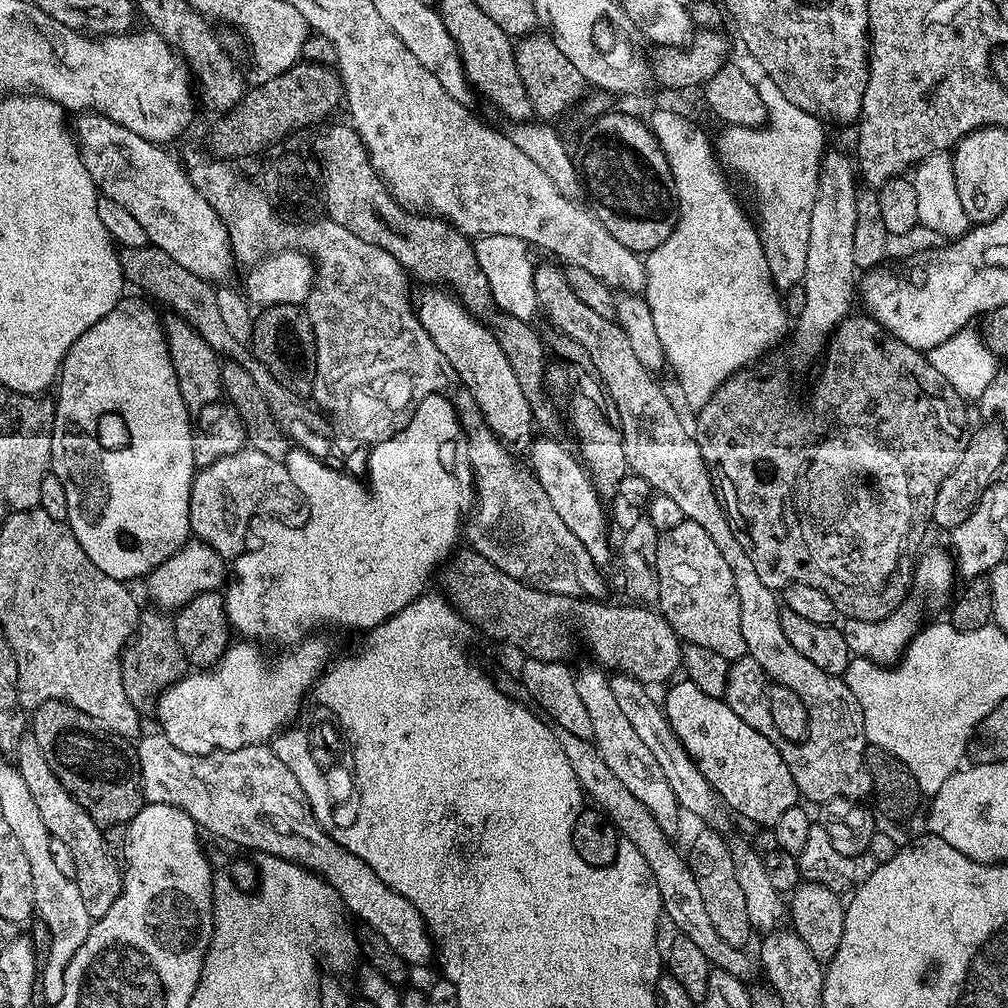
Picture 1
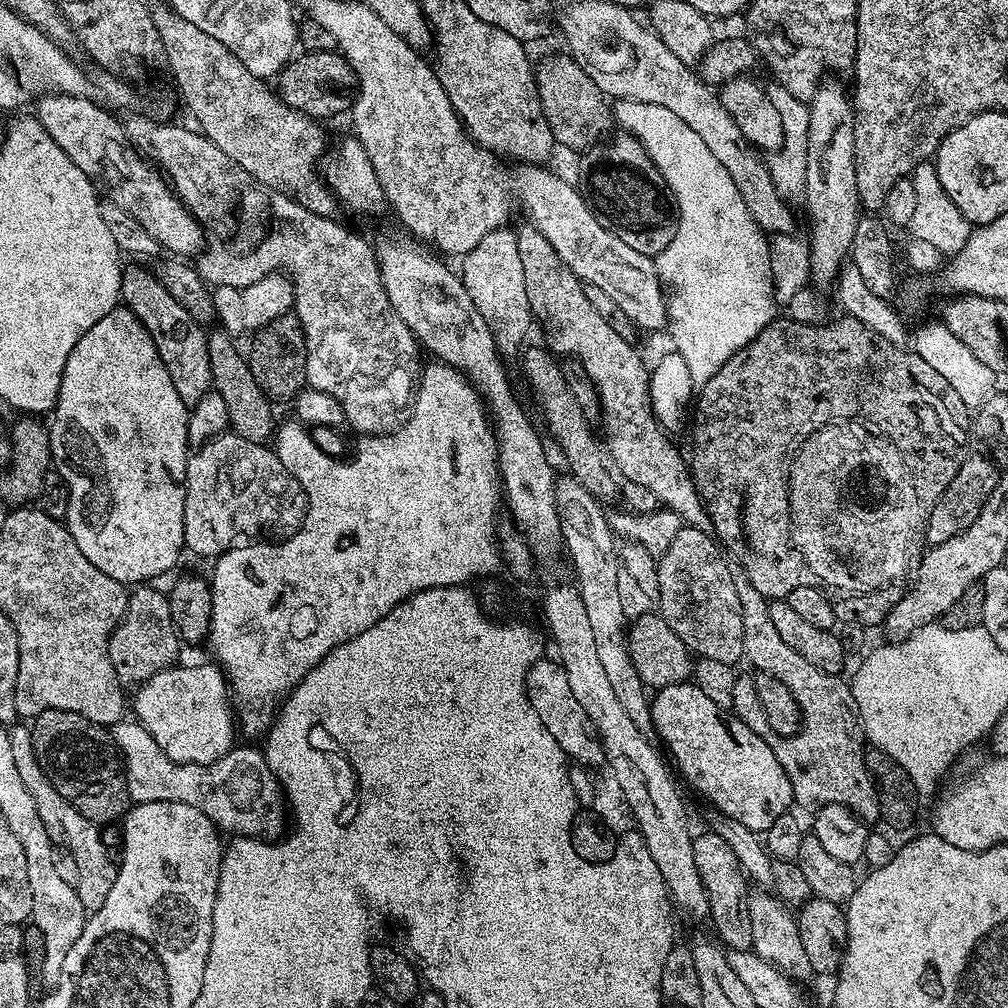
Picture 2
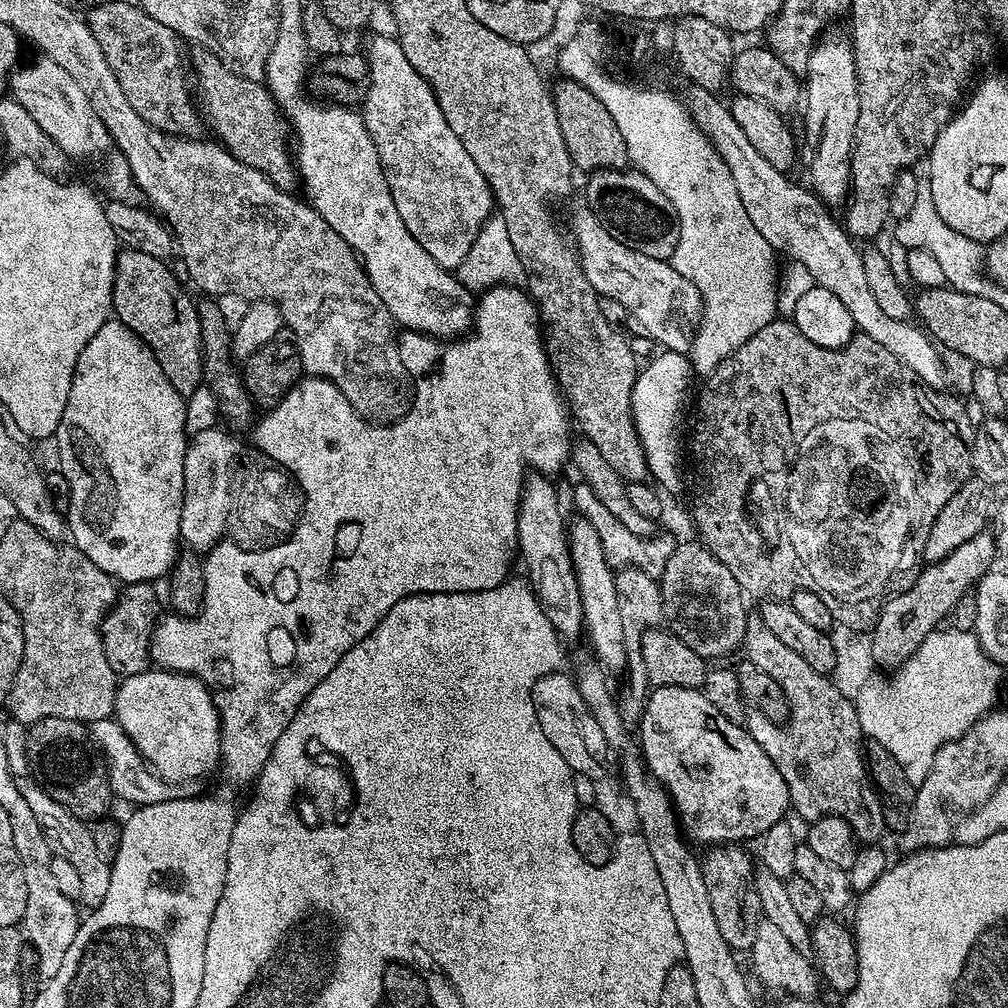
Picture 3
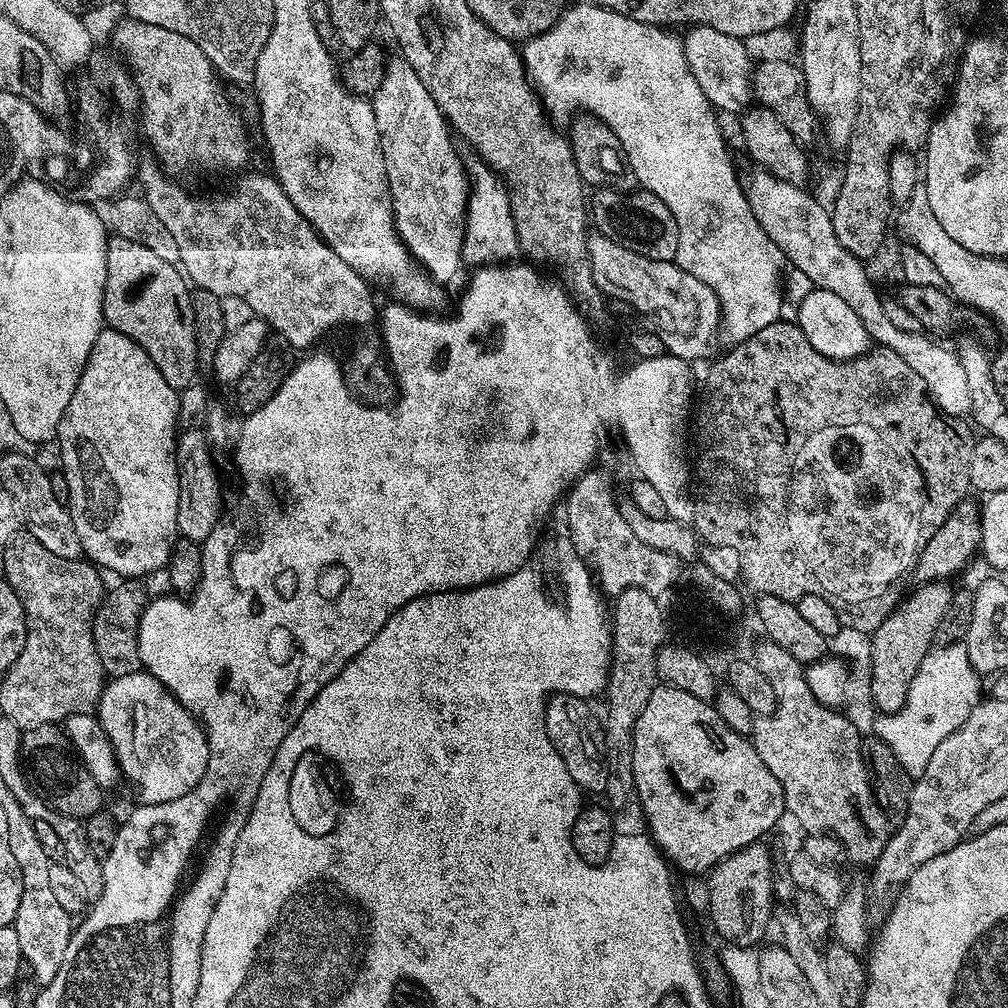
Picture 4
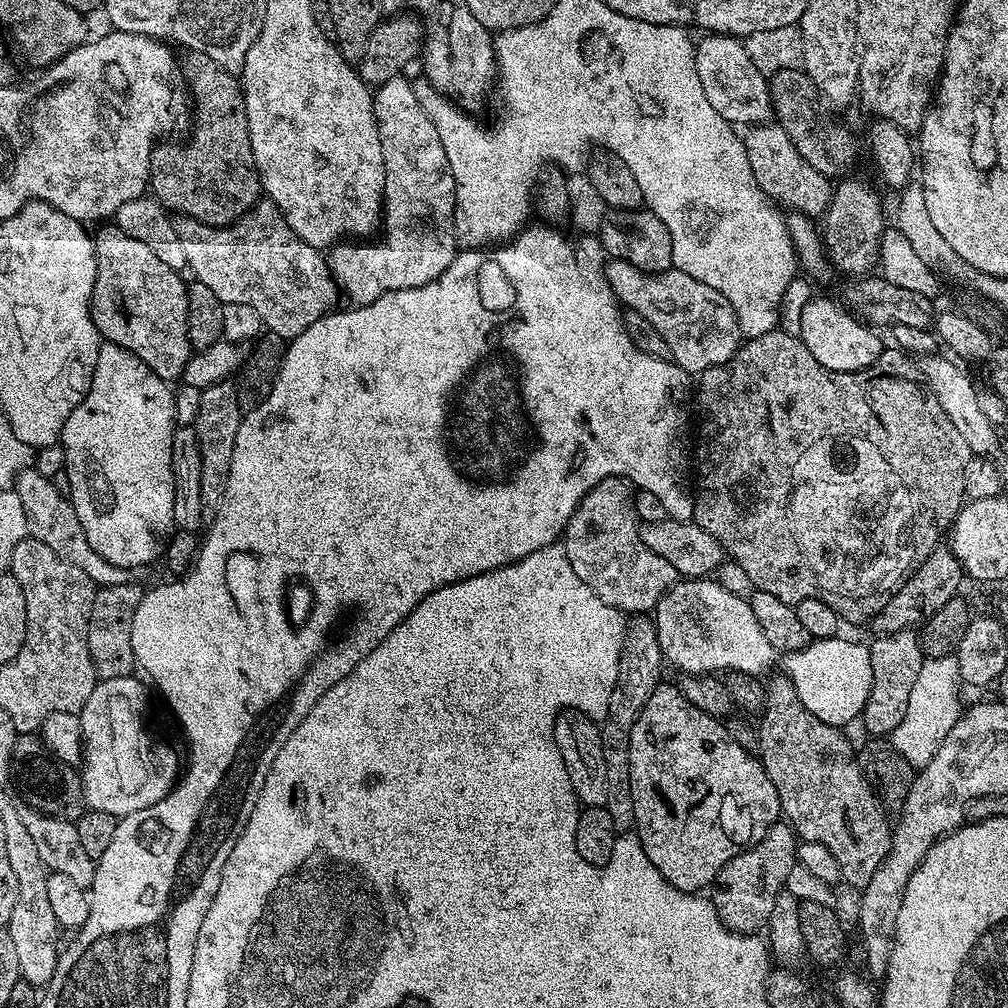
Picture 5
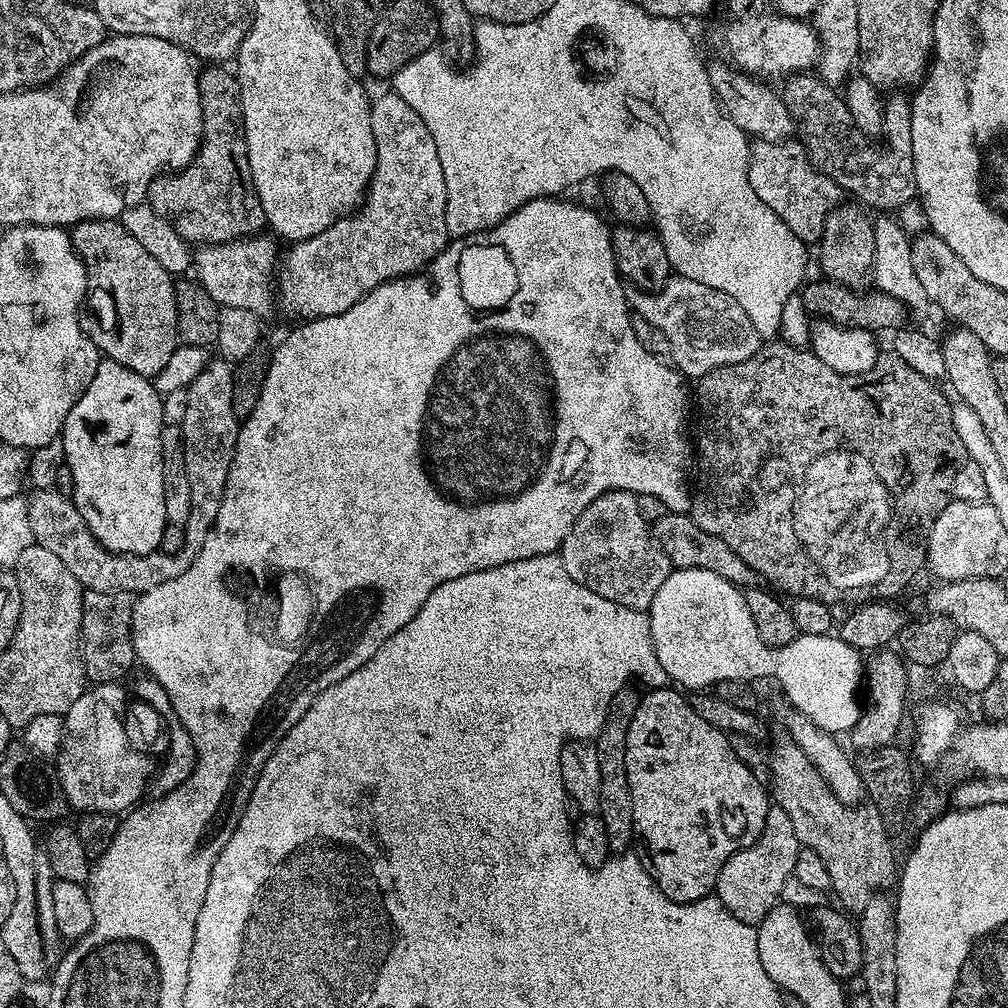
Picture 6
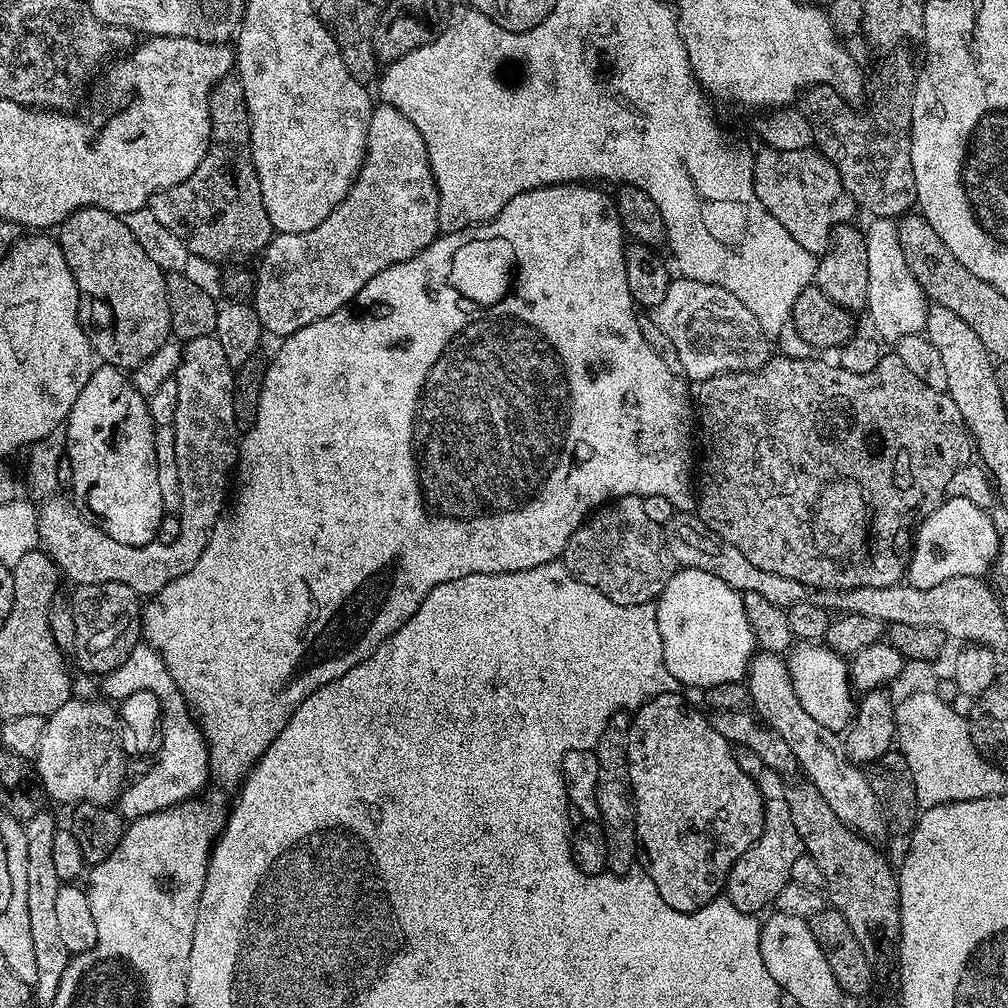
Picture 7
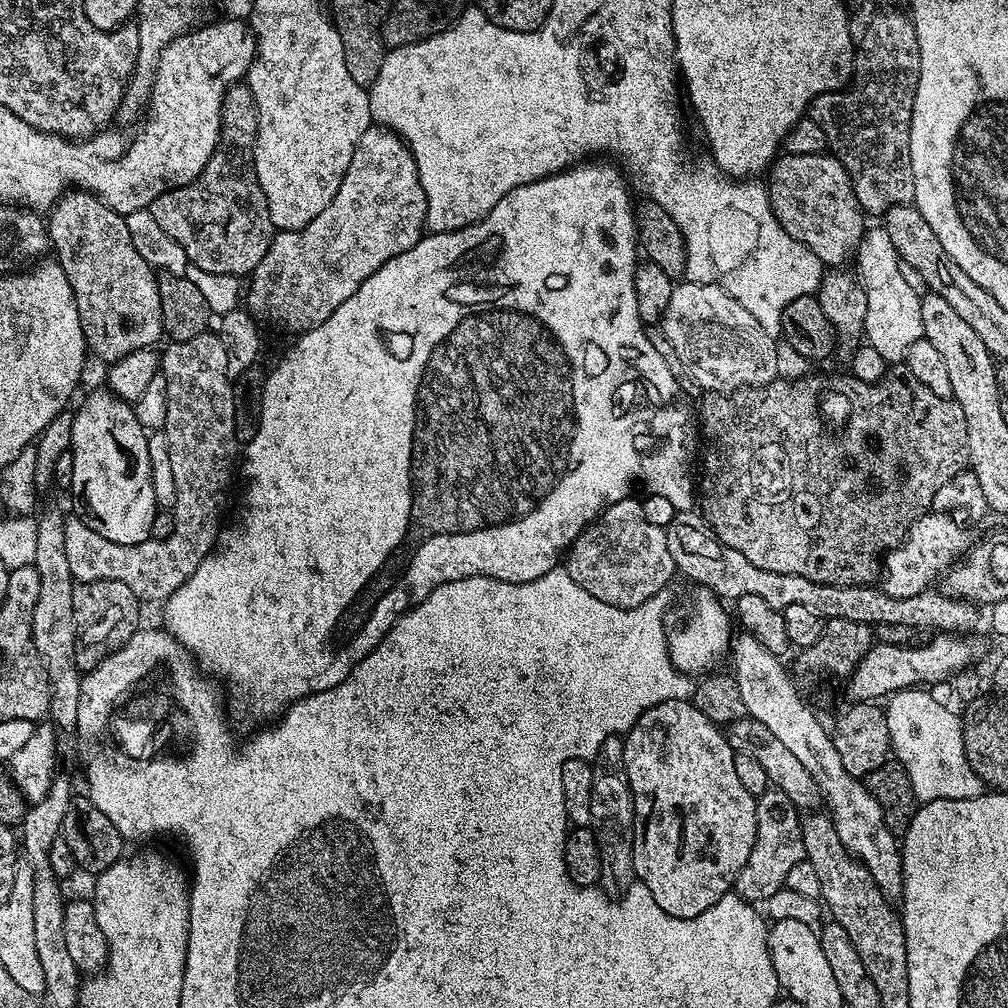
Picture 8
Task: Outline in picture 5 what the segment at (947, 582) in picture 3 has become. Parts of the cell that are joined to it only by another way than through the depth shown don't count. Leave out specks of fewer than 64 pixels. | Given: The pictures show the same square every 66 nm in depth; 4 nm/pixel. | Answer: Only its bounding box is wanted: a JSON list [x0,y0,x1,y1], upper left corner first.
[862,631,926,738]

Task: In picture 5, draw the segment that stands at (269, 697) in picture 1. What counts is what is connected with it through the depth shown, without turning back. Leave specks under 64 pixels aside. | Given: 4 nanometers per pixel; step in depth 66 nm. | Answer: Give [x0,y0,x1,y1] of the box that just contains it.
[78,675,182,818]

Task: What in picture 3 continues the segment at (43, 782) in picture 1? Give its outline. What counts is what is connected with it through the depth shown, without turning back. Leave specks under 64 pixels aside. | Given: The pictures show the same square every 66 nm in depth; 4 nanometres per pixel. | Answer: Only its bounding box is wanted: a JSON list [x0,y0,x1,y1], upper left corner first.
[2,719,111,909]

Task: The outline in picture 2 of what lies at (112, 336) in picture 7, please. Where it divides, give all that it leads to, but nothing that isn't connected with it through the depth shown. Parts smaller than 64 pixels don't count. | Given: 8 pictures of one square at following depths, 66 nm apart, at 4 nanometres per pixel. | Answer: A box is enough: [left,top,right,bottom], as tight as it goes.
[120,268,213,405]

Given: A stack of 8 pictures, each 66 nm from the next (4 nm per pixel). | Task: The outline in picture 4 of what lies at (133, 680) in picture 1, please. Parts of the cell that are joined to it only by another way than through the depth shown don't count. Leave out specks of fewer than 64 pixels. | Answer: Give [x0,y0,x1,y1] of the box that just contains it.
[92,578,150,677]

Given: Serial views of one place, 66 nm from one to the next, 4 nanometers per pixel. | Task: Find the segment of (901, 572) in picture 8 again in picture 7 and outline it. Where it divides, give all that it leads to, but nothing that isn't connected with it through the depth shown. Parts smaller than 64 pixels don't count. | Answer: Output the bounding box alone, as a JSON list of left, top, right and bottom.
[906,496,1002,588]

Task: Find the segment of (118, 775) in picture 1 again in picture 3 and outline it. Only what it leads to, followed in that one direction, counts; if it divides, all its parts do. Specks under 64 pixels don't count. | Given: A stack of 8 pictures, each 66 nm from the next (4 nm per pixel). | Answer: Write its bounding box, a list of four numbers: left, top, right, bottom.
[27,718,114,822]

